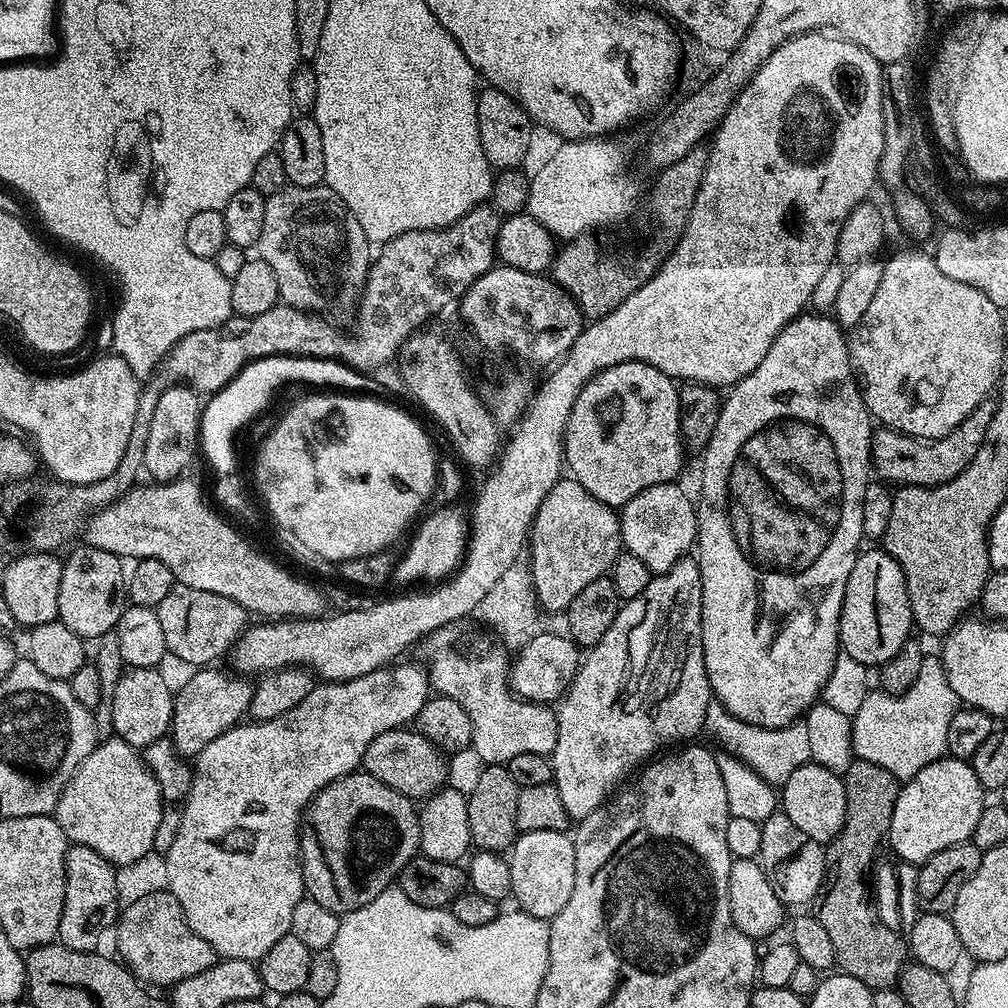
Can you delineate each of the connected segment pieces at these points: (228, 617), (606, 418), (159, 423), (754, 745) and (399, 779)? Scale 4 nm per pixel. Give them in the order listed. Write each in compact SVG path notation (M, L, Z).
M185 584L173 586L170 594L158 605L158 623L166 637L166 646L171 655L176 655L184 664L208 666L220 655L227 653L240 638L249 623L249 613L238 602L222 598L222 594L210 594L206 590L194 590Z
M637 360L622 362L618 366L610 366L606 370L597 372L586 386L582 386L564 431L564 462L570 476L581 483L598 502L607 504L613 510L623 509L624 504L630 502L636 495L642 494L648 487L653 487L655 484L673 483L677 479L676 475L684 468L684 452L686 453L686 445L680 436L680 389L677 381L671 376L662 374L662 370Z
M174 384L165 387L158 398L158 406L154 406L152 420L148 424L148 432L142 438L144 444L144 468L153 476L153 481L167 482L179 480L189 471L192 459L198 456L198 437L200 434L200 418L202 409L201 393L186 384Z
M715 698L706 706L706 718L704 719L703 731L709 732L721 745L723 751L736 756L742 763L753 768L767 784L783 786L790 774L798 770L798 766L809 763L812 756L809 747L809 735L806 726L802 722L793 722L781 728L763 728L754 726L726 710L722 702Z
M405 726L378 734L374 742L366 746L362 768L378 778L378 782L398 790L398 794L411 800L424 800L447 783L448 768L444 759L441 749L429 742L418 730Z

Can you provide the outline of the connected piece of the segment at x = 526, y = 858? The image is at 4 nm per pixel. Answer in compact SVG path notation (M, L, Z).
M530 830L520 832L513 840L507 862L512 883L511 899L516 900L515 907L519 911L551 922L562 910L562 906L570 902L570 893L574 890L574 874L578 869L574 840L568 835L567 831Z

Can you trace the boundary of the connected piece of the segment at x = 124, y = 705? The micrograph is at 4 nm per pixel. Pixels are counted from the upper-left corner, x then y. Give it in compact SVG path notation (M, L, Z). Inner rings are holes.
M128 668L124 670L124 673L121 674L120 677L116 680L116 685L111 685L110 688L110 700L112 696L112 728L117 737L121 740L125 740L130 747L135 748L137 750L143 750L150 742L158 742L159 740L165 739L169 735L170 729L172 727L172 711L174 710L174 688L171 688L170 685L164 681L164 676L160 673L160 670L156 668Z

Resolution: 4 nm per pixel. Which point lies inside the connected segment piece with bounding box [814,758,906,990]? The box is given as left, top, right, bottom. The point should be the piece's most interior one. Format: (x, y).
(864, 948)

